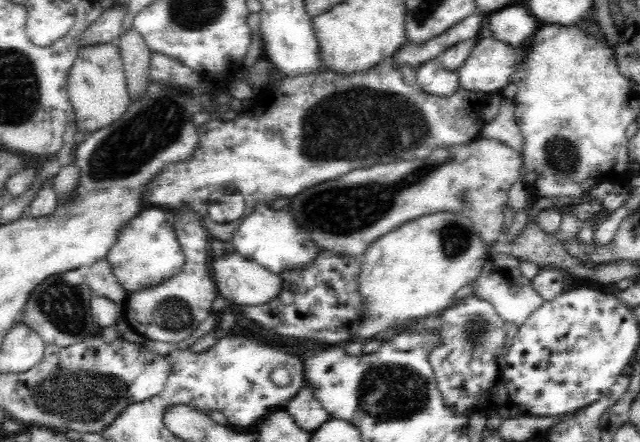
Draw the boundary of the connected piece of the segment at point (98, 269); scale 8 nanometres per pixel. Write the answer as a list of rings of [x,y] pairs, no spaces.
[[[106,258],[86,268],[84,276],[92,294],[107,297],[118,305],[125,303],[128,293],[118,284],[117,277],[113,274],[110,262]]]

